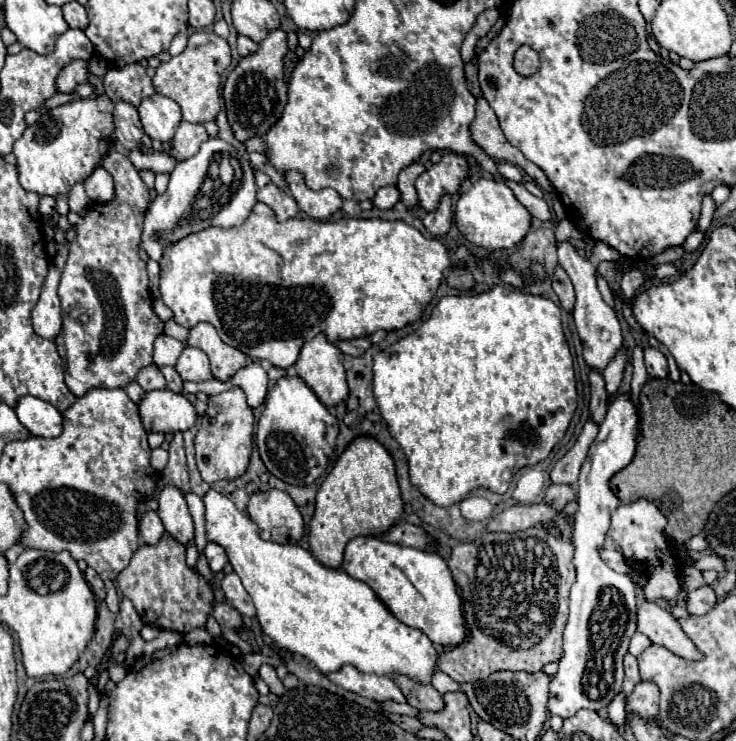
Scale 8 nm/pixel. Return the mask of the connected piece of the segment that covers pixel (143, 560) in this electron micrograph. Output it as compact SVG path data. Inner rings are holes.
M164 533L156 545L142 545L132 555L130 565L118 575L116 583L122 595L134 603L144 623L160 629L188 633L196 627L204 627L212 611L210 583L186 565L186 547L168 533Z

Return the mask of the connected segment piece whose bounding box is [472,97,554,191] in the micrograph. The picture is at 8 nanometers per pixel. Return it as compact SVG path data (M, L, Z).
M478 97L478 103L476 103L476 119L472 123L472 137L474 141L492 157L492 159L500 159L500 161L508 161L516 167L520 167L522 171L526 171L542 189L546 191L554 191L552 183L548 181L548 177L544 175L544 171L540 167L536 167L532 161L528 161L520 149L512 147L500 125L498 125L498 119L492 111L492 107L488 105L488 101L484 97Z

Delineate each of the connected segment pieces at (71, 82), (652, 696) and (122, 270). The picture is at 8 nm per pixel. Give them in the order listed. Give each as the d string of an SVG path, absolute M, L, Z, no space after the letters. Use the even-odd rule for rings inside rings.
M78 59L72 61L70 65L66 65L60 75L56 77L56 91L58 93L72 93L76 85L86 83L88 81L88 69L86 69L86 61Z
M640 681L634 691L628 695L626 711L634 713L636 717L644 719L646 723L660 725L658 713L660 713L660 689L652 685L650 681Z
M110 151L104 157L102 167L114 177L116 197L110 203L96 203L86 217L68 213L70 223L78 231L78 237L70 243L70 255L58 287L58 297L66 317L62 317L64 325L62 325L62 333L56 337L56 347L64 365L64 381L76 397L82 397L84 393L96 387L116 389L132 383L136 379L136 373L144 369L144 365L152 363L154 339L164 331L164 323L154 313L152 297L148 295L150 291L148 291L146 263L138 255L142 221L150 203L148 189L142 183L138 171L128 161L128 157L116 151ZM82 309L84 311L88 309L86 313L88 317L74 317L74 311L82 311Z

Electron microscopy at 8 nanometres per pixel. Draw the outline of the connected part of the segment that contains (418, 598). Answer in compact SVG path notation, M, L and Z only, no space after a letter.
M354 537L346 545L342 569L350 577L368 583L402 623L422 629L432 643L456 647L466 639L462 599L452 571L438 553L388 543L380 537Z

